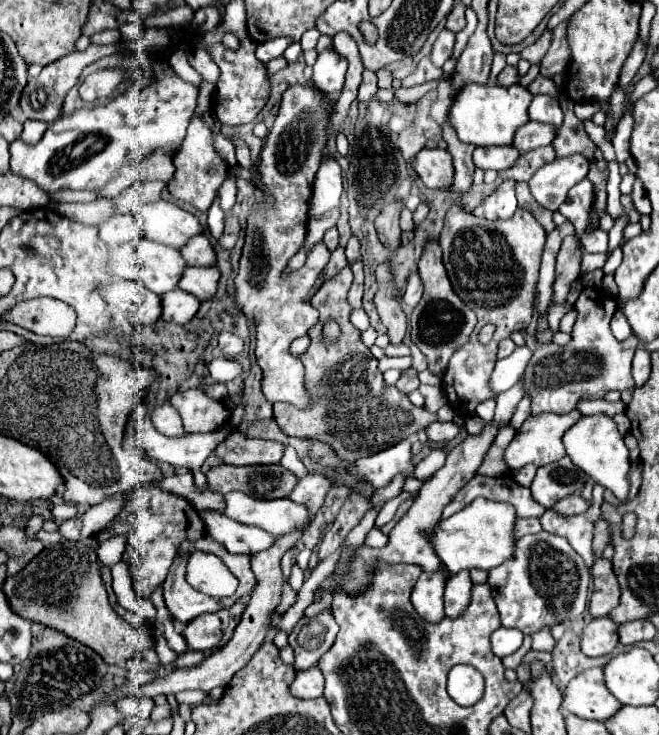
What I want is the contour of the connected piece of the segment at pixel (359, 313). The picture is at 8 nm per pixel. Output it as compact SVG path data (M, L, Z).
M353 309L351 311L351 323L359 329L359 331L365 331L369 327L369 317L363 309Z

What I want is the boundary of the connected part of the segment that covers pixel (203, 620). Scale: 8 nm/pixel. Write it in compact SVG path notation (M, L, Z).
M205 613L201 617L195 617L187 623L183 637L187 641L187 647L193 651L207 651L221 641L221 621L217 613Z

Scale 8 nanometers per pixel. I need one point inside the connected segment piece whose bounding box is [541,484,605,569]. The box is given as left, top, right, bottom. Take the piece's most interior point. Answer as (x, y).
(578, 529)

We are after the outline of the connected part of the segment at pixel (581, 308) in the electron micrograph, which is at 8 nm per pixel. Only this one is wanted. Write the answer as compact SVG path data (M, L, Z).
M587 287L581 291L575 309L579 315L571 331L573 339L565 347L541 345L535 335L525 333L525 345L531 349L531 359L525 369L525 387L533 399L533 415L569 413L581 399L603 399L609 391L635 387L631 377L631 361L637 349L637 339L629 337L627 341L617 341L611 335L609 325L601 323L611 321L617 309L615 299L611 299L603 289Z

